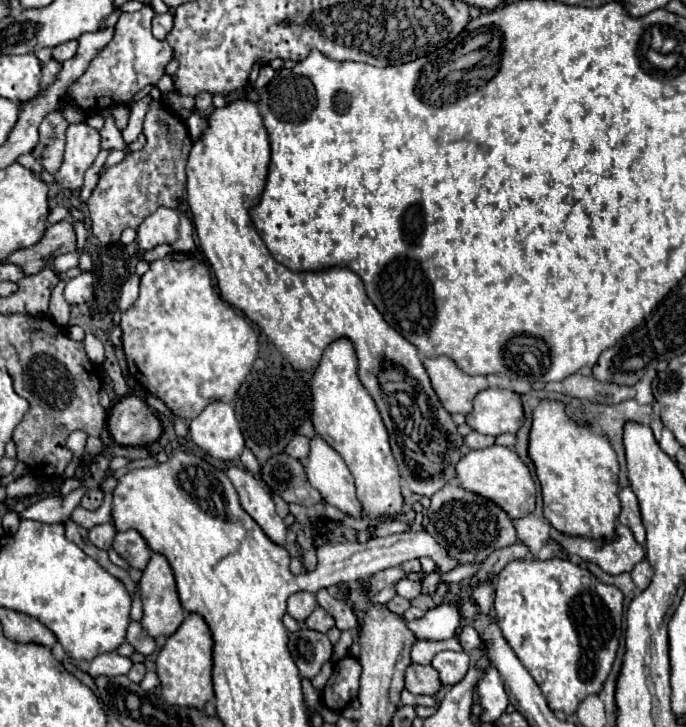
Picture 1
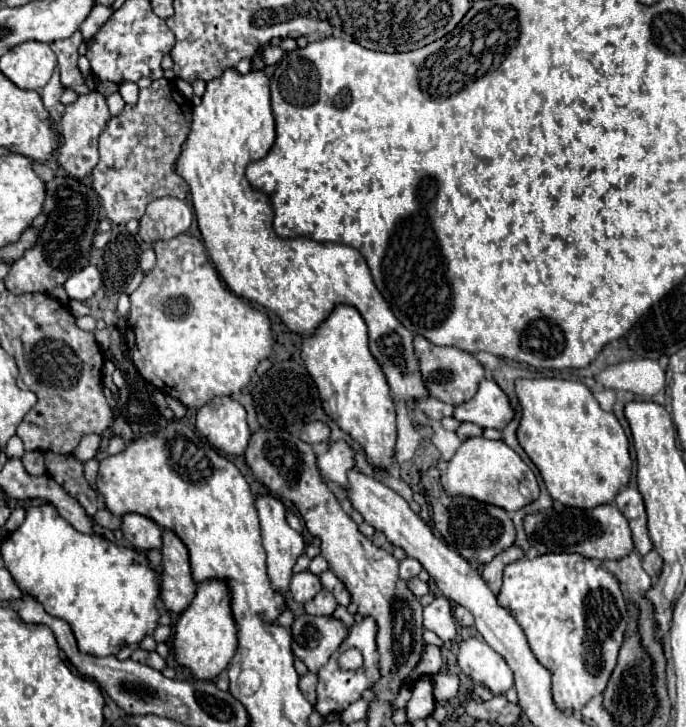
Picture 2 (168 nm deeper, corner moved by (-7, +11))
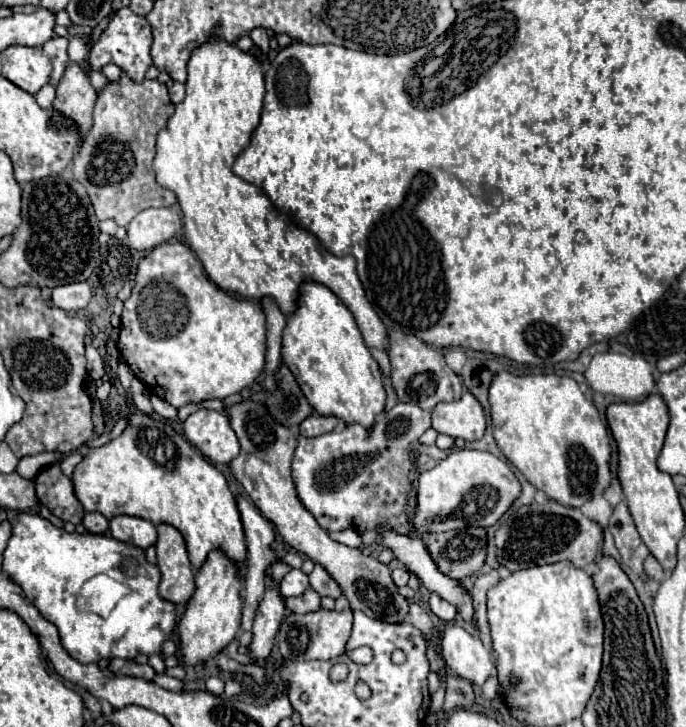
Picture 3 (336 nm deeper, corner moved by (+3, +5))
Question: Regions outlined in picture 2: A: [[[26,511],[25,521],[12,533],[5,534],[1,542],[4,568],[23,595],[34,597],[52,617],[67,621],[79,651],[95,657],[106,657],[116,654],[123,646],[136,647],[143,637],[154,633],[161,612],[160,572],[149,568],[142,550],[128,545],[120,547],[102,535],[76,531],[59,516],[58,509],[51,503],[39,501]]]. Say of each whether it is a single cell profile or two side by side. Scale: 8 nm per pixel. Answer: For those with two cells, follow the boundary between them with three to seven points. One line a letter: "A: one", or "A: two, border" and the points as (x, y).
A: one

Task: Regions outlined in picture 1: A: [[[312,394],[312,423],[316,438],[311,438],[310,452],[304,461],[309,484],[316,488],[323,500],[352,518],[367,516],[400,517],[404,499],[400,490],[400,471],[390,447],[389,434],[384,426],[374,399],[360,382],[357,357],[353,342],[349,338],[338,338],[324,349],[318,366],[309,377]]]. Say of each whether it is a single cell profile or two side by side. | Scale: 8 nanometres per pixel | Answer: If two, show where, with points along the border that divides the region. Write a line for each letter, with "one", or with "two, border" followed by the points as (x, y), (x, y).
A: two, border (317, 435), (341, 457), (347, 466), (354, 480), (356, 495), (361, 503), (364, 515)

